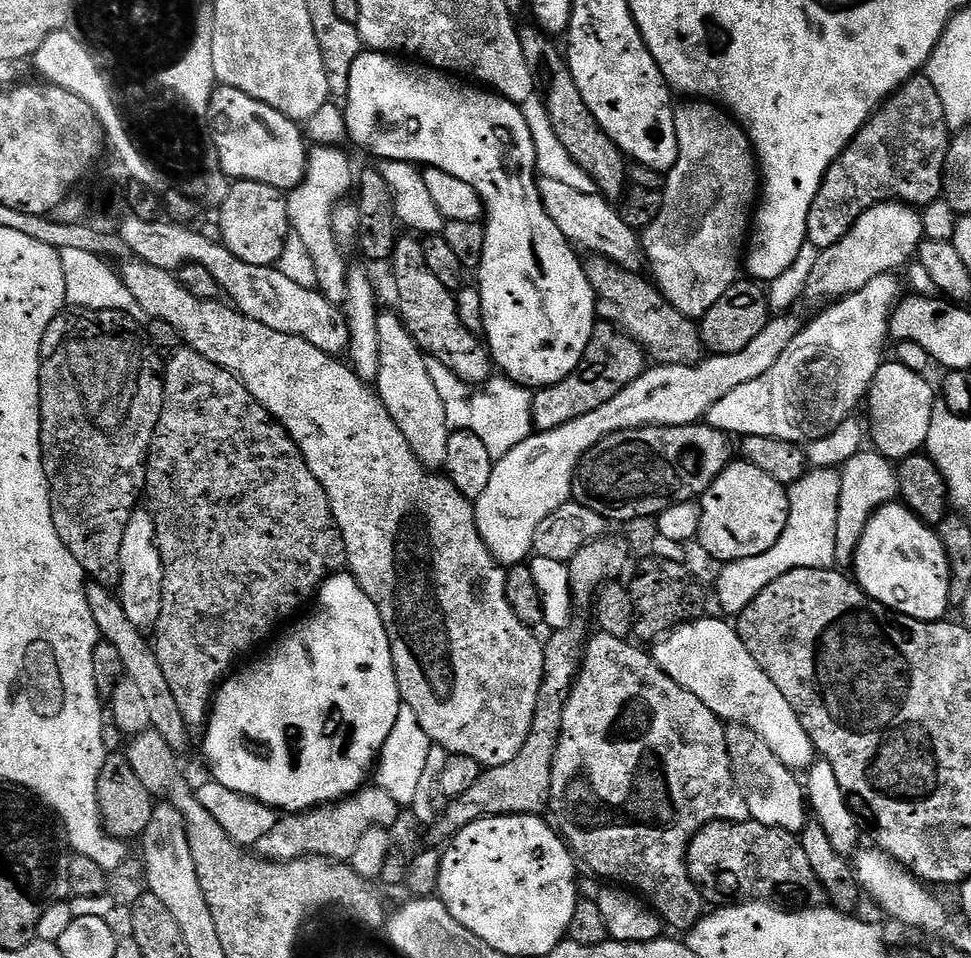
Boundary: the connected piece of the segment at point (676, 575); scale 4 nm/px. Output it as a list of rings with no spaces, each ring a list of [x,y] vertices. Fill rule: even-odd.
[[[652,556],[641,559],[640,573],[636,581],[630,584],[632,601],[636,607],[635,635],[649,642],[669,633],[685,621],[697,619],[704,608],[704,588],[696,584],[694,577],[688,573],[687,563],[670,562],[666,558]]]

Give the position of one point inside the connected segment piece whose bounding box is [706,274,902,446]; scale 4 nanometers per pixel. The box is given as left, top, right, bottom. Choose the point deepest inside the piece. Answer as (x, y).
(825, 374)

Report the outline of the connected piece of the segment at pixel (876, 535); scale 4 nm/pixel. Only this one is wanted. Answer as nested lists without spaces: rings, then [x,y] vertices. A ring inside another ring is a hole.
[[[903,502],[883,504],[870,518],[864,531],[864,540],[856,553],[855,568],[854,579],[861,590],[893,613],[915,620],[943,620],[949,615],[947,612],[950,611],[948,599],[952,571],[948,565],[946,550],[940,541],[939,531],[919,520]]]

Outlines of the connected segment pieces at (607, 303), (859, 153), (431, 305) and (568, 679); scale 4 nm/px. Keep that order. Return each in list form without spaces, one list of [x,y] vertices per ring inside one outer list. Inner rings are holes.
[[[592,254],[587,258],[583,261],[584,273],[596,295],[597,317],[603,323],[621,328],[651,359],[653,356],[656,364],[690,366],[705,359],[699,323],[675,308],[647,275],[626,269],[604,256]]]
[[[917,74],[872,113],[862,130],[828,167],[822,186],[810,206],[810,218],[806,222],[807,243],[813,244],[817,250],[834,246],[851,230],[854,222],[858,222],[858,218],[876,204],[897,200],[909,206],[921,206],[939,201],[944,190],[944,163],[949,143],[950,129],[946,122],[946,110],[942,110],[942,98],[938,98],[938,90],[934,90],[927,75]]]
[[[404,234],[397,239],[396,249],[392,252],[390,267],[396,271],[396,296],[400,299],[398,315],[408,327],[416,344],[431,359],[442,362],[460,380],[479,386],[494,376],[494,361],[488,345],[477,333],[462,326],[458,318],[458,306],[452,291],[435,274],[430,274],[426,266],[424,245],[415,235]]]
[[[573,622],[567,628],[562,628],[551,633],[552,637],[544,644],[544,681],[540,687],[538,706],[534,714],[532,729],[528,735],[528,741],[518,750],[518,758],[510,758],[502,766],[484,768],[480,773],[478,782],[466,790],[456,800],[448,800],[444,806],[444,812],[427,829],[429,845],[444,846],[457,836],[466,826],[470,826],[476,820],[485,820],[488,816],[540,816],[549,807],[552,798],[552,763],[556,747],[560,741],[560,727],[562,726],[562,714],[566,702],[570,698],[572,688],[576,685],[580,674],[580,663],[584,661],[584,645],[586,643],[586,631],[579,622]]]

